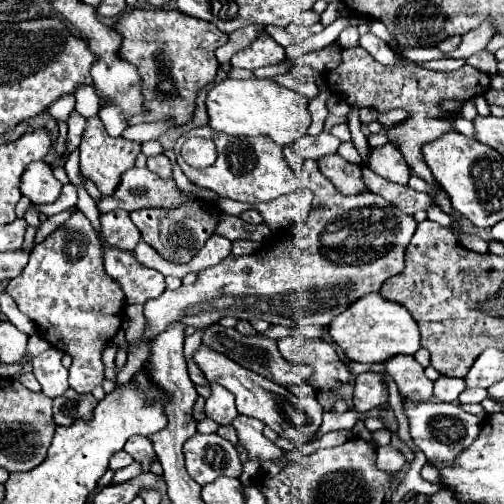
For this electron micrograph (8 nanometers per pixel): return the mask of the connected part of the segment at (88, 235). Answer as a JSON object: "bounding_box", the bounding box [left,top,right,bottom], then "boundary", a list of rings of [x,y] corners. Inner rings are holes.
{"bounding_box":[6,214,124,394],"boundary":[[[74,214],[68,222],[58,226],[44,242],[40,242],[32,252],[26,268],[22,274],[8,282],[6,294],[10,294],[22,314],[26,314],[38,328],[38,334],[54,348],[68,352],[74,361],[74,369],[69,369],[69,386],[80,394],[92,392],[94,386],[102,384],[104,380],[104,362],[102,352],[106,344],[118,334],[124,318],[124,292],[122,286],[116,280],[110,280],[106,276],[104,264],[102,264],[102,252],[100,242],[96,238],[96,232],[92,224],[86,220],[84,214]]]}

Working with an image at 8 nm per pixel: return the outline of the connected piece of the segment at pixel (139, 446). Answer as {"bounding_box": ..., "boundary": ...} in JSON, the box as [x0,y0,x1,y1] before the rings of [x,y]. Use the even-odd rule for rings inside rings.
{"bounding_box":[124,436,156,470],"boundary":[[[132,436],[132,438],[126,442],[124,450],[126,450],[136,462],[142,464],[142,470],[150,470],[152,462],[156,460],[154,446],[152,446],[150,440],[144,438],[144,436]]]}

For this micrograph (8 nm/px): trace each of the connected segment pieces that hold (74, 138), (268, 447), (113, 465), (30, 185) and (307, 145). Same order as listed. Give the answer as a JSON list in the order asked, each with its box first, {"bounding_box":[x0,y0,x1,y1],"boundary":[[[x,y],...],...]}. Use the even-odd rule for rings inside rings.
[{"bounding_box":[68,110,86,152],"boundary":[[[72,110],[68,116],[68,142],[70,142],[68,148],[70,148],[70,152],[80,144],[80,136],[84,132],[84,126],[86,126],[86,118],[80,112]]]},{"bounding_box":[232,416,284,464],"boundary":[[[238,416],[232,426],[236,428],[240,446],[248,452],[248,460],[256,460],[258,464],[264,464],[268,460],[284,460],[284,450],[280,450],[274,442],[270,442],[262,430],[262,420],[254,420],[250,416]]]},{"bounding_box":[110,452,134,470],"boundary":[[[118,452],[110,458],[110,470],[120,470],[120,468],[126,468],[128,464],[132,464],[134,460],[126,454],[126,452]]]},{"bounding_box":[22,162,62,204],"boundary":[[[32,162],[30,168],[22,174],[22,194],[32,200],[32,204],[50,204],[56,202],[62,192],[62,182],[52,174],[52,168],[46,162]]]},{"bounding_box":[294,132,340,160],"boundary":[[[322,132],[320,136],[302,136],[302,140],[294,142],[294,150],[302,156],[302,158],[312,158],[318,160],[322,156],[334,154],[340,146],[340,140],[336,136],[332,136],[330,132]]]}]

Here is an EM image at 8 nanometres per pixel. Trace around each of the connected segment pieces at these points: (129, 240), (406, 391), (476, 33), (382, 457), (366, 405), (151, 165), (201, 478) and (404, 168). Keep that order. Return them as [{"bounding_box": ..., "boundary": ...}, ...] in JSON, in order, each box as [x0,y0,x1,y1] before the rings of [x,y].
[{"bounding_box":[100,210,142,250],"boundary":[[[114,210],[114,212],[102,214],[100,222],[102,222],[104,240],[110,246],[116,246],[116,248],[122,248],[122,250],[134,250],[136,244],[142,238],[140,232],[138,232],[138,228],[130,220],[130,214],[128,212]]]},{"bounding_box":[384,356,432,402],"boundary":[[[394,356],[394,360],[386,360],[384,366],[396,382],[402,398],[414,402],[432,398],[432,382],[424,376],[424,368],[414,360],[414,356]]]},{"bounding_box":[446,20,496,58],"boundary":[[[484,20],[478,28],[464,34],[462,44],[458,46],[458,50],[454,50],[446,56],[450,56],[450,58],[468,58],[468,56],[484,50],[486,44],[492,40],[492,36],[496,36],[496,28],[494,28],[492,20]]]},{"bounding_box":[376,444,406,472],"boundary":[[[388,444],[388,446],[380,446],[378,448],[378,460],[376,460],[376,464],[382,470],[398,472],[406,464],[406,458],[404,458],[404,454],[398,448],[394,448],[394,446]]]},{"bounding_box":[354,372,388,412],"boundary":[[[364,372],[356,376],[354,384],[354,408],[358,412],[370,412],[388,400],[388,384],[378,372]]]},{"bounding_box":[148,154,172,178],"boundary":[[[160,154],[160,156],[152,156],[148,158],[148,170],[152,170],[154,174],[158,174],[160,178],[172,178],[172,162],[168,156]]]},{"bounding_box":[184,432,242,484],"boundary":[[[196,432],[184,444],[184,458],[188,474],[200,484],[208,484],[218,476],[238,478],[242,472],[240,458],[230,440],[220,434],[200,434]]]},{"bounding_box":[368,144,410,184],"boundary":[[[384,144],[382,148],[370,150],[368,158],[370,170],[374,170],[378,176],[384,176],[386,180],[392,180],[396,184],[408,184],[410,168],[402,156],[402,152],[394,144]]]}]

